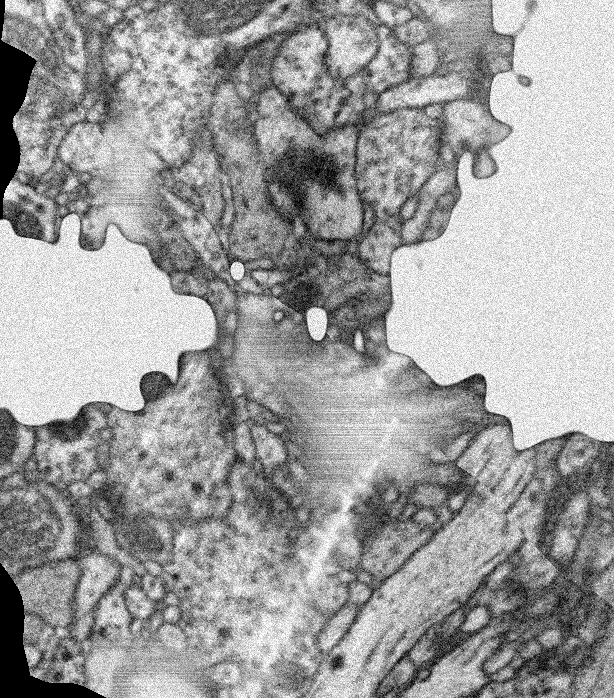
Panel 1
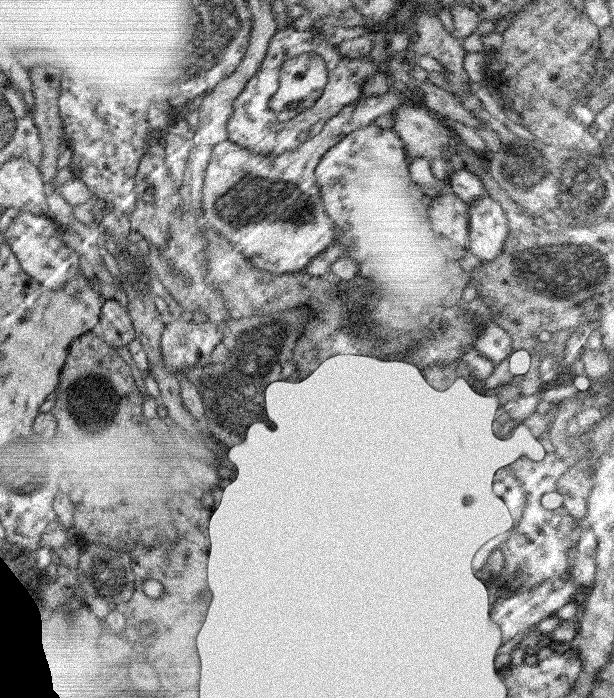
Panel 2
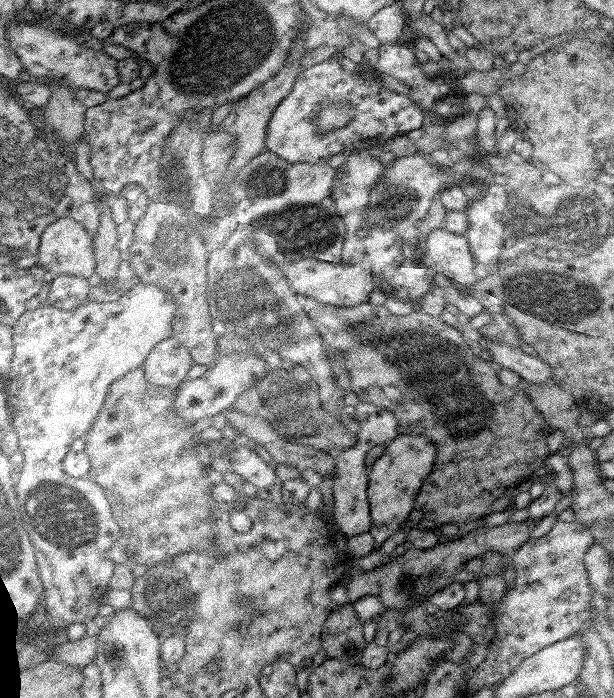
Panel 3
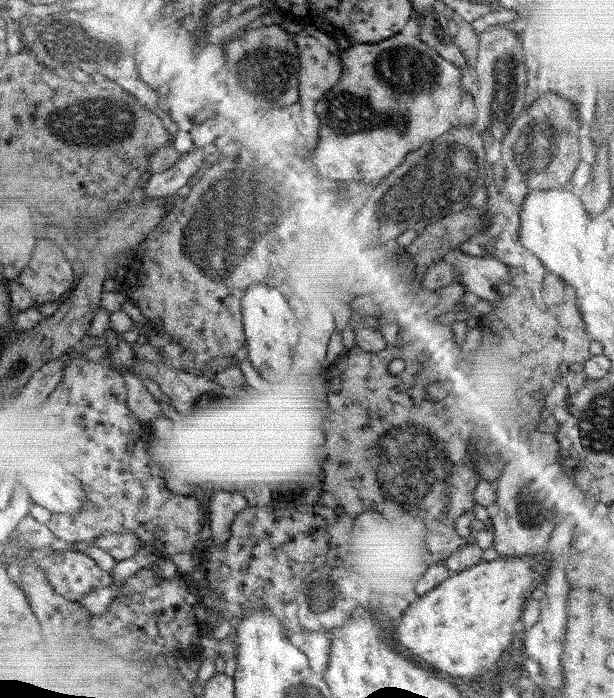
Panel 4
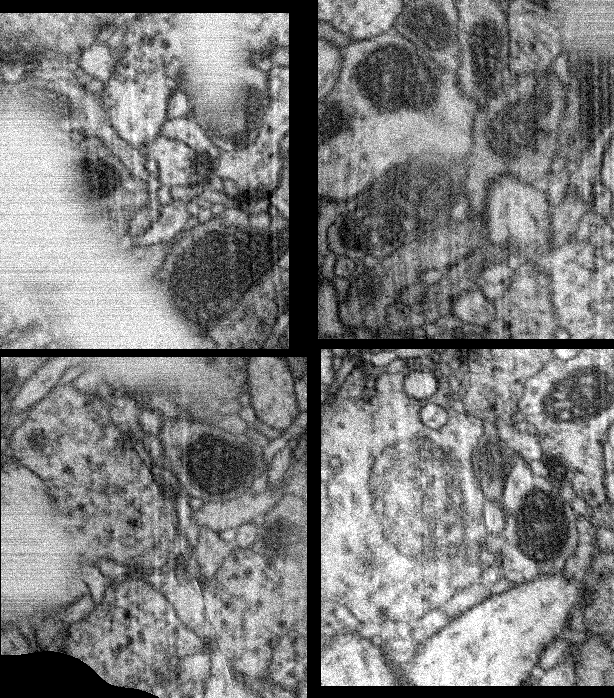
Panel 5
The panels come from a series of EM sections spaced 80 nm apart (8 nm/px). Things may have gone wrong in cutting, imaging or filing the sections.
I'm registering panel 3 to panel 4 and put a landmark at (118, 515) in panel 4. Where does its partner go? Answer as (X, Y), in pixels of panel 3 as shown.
(500, 683)

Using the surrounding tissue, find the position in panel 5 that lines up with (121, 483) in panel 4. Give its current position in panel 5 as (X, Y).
(105, 500)

